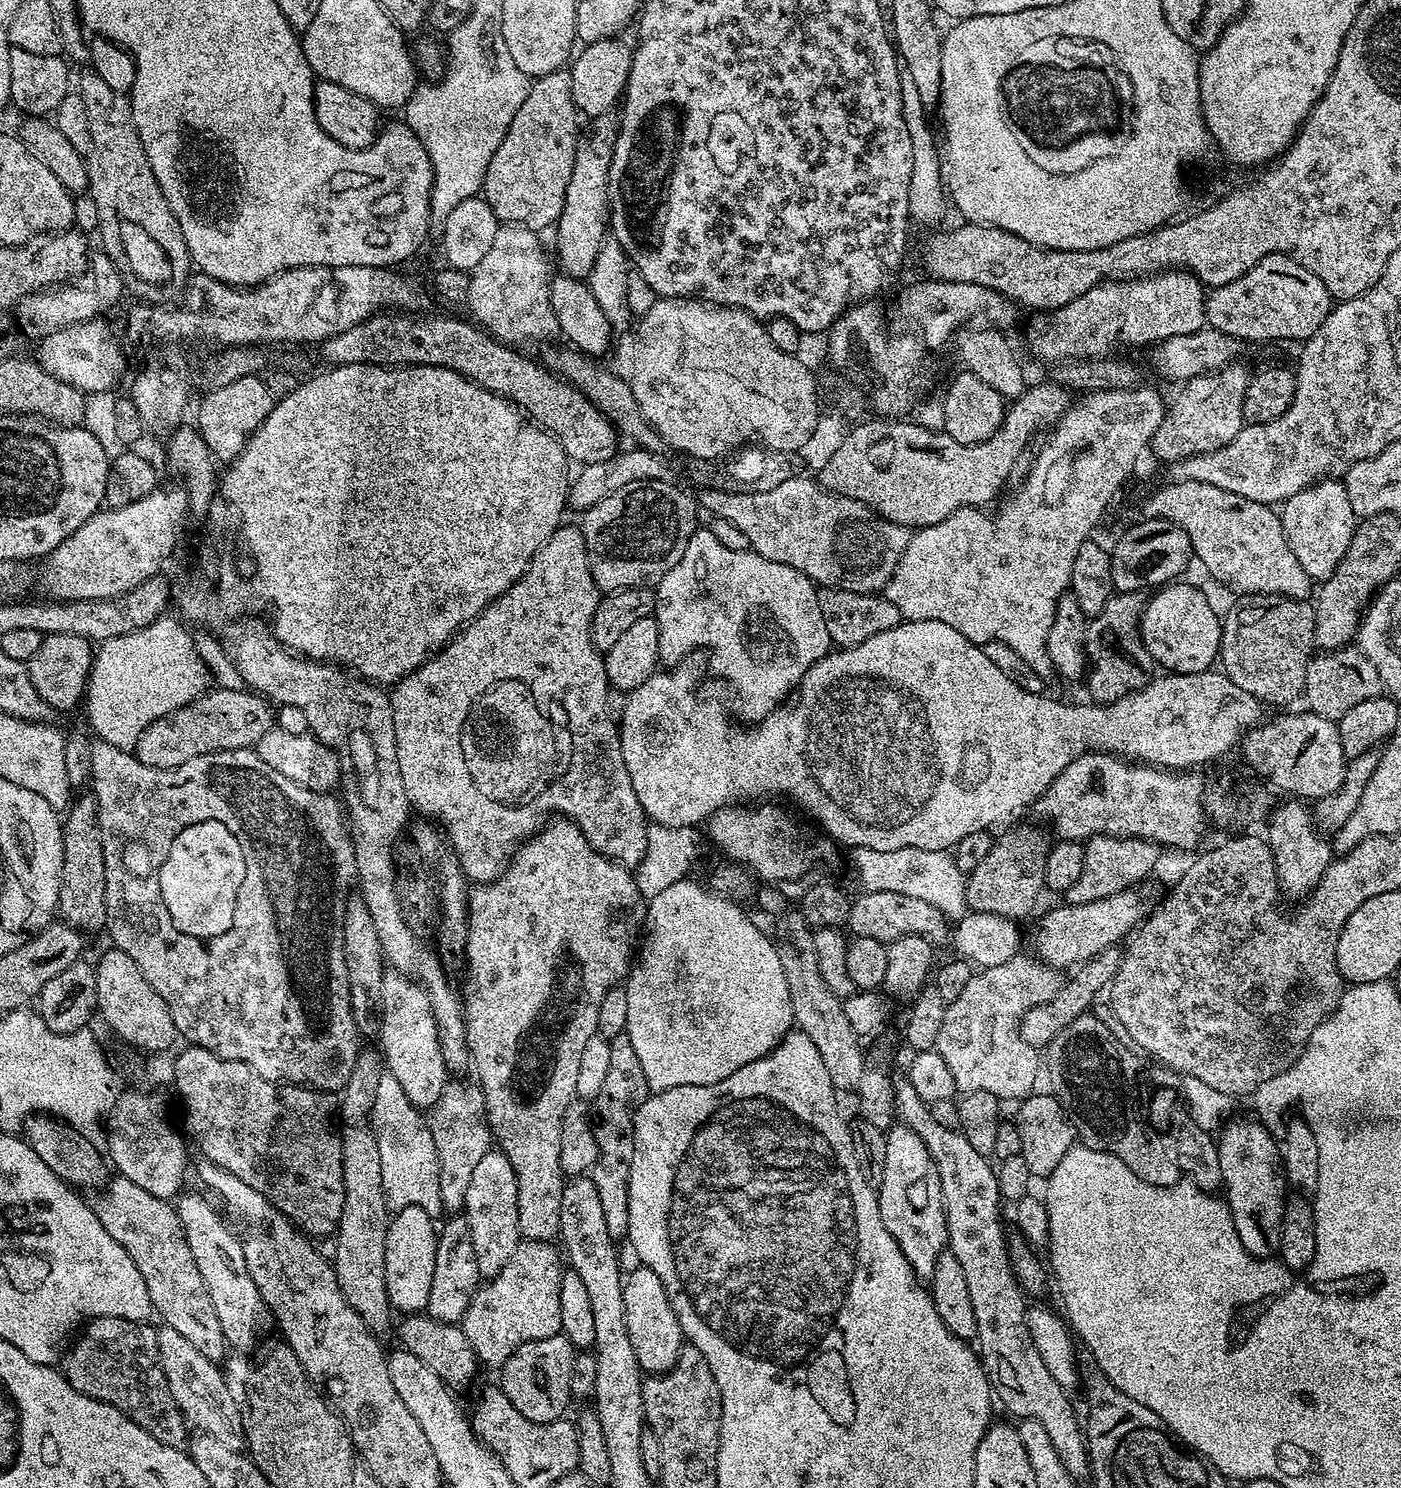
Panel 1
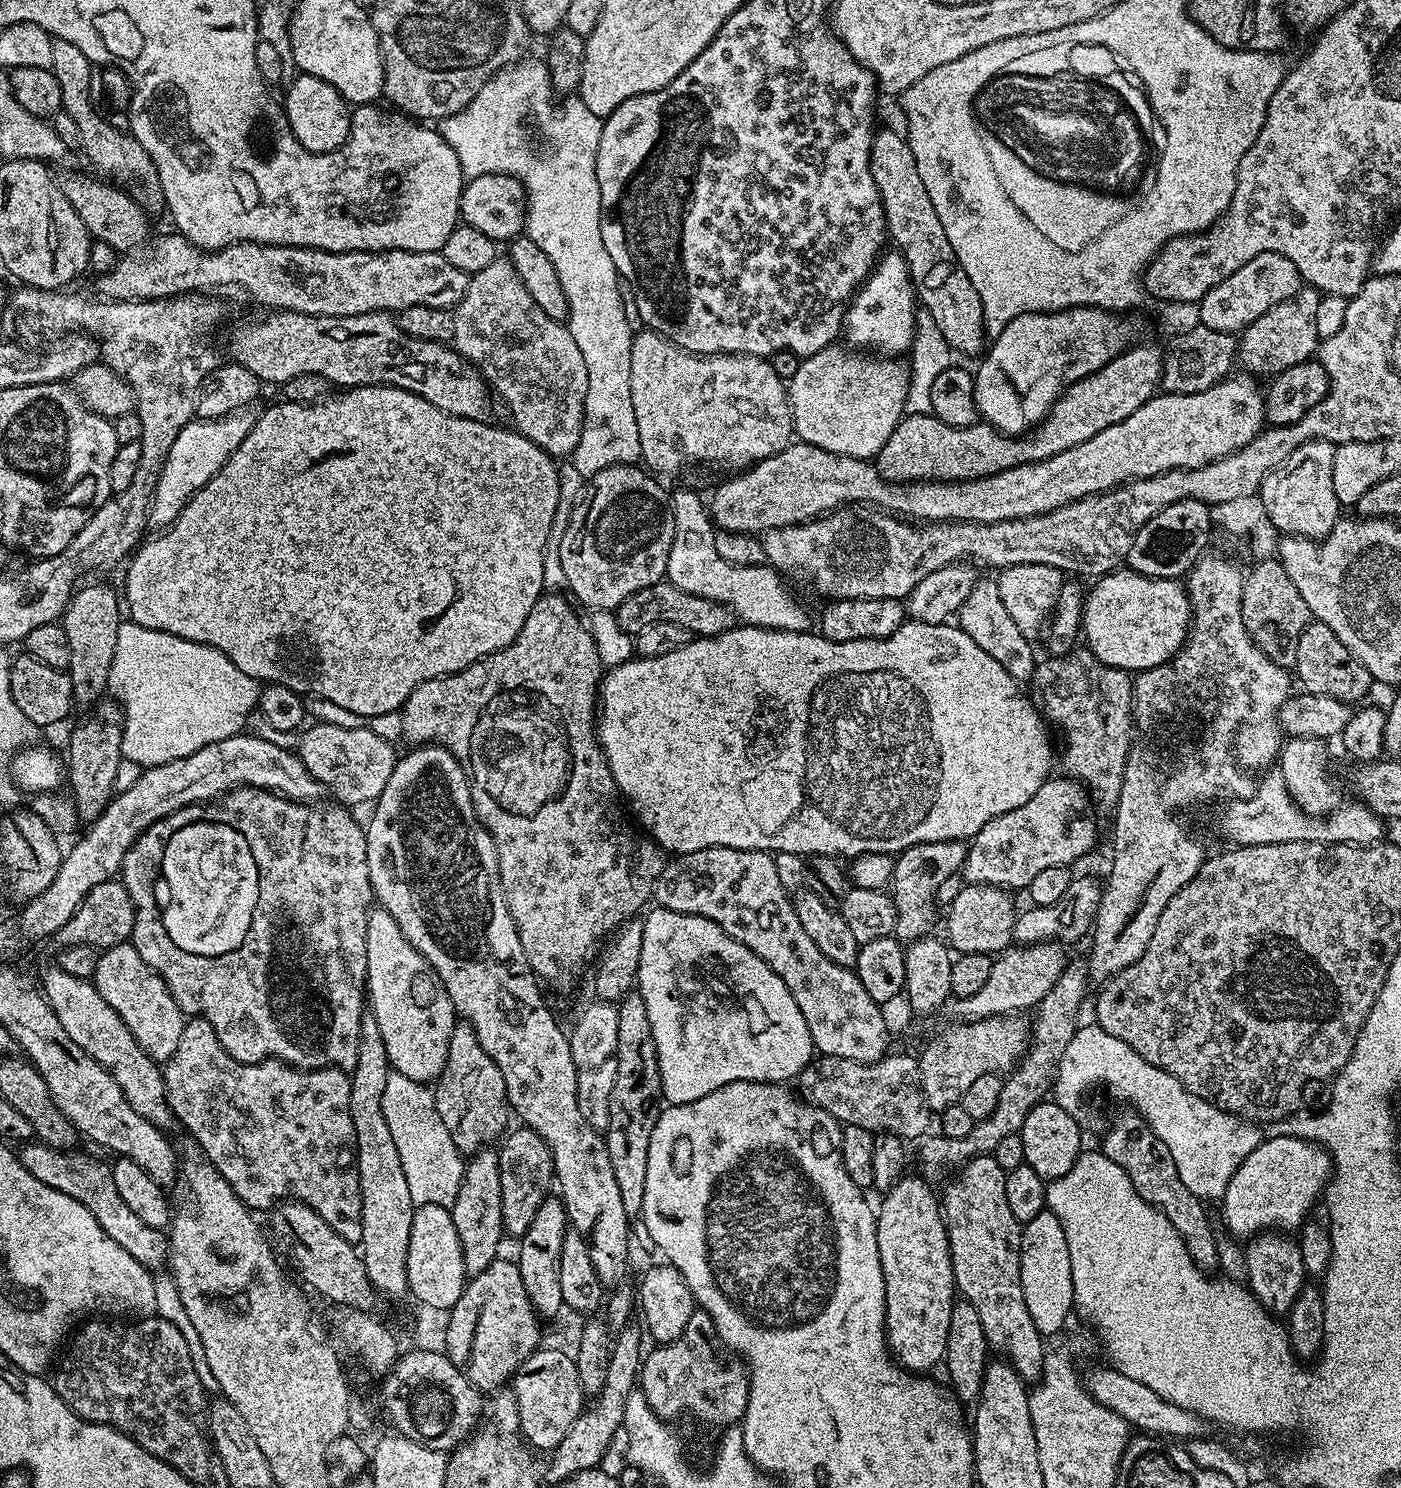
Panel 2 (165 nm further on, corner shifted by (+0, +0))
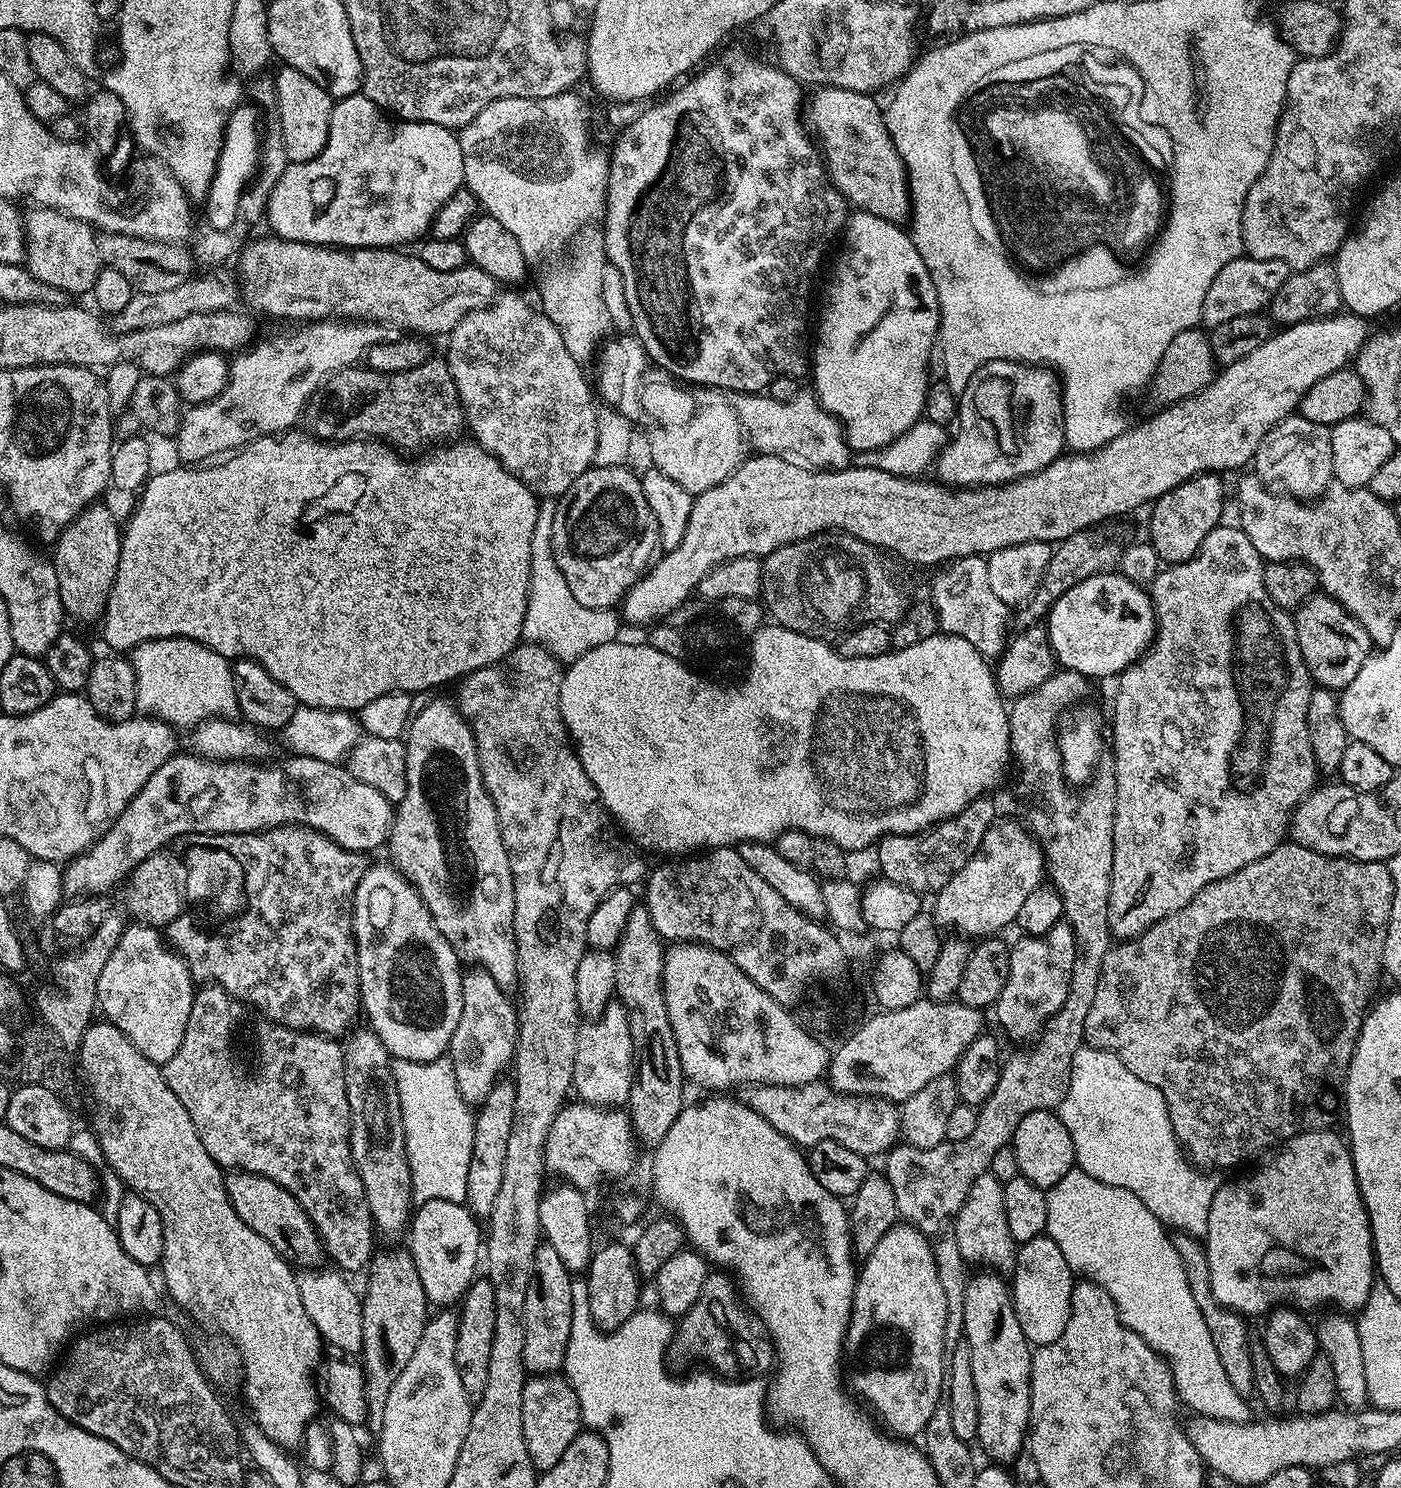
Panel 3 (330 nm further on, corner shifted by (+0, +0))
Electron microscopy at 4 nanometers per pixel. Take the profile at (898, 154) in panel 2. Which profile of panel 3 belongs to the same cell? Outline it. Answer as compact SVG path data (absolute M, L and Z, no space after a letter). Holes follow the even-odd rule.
M820 86L813 92L806 100L806 128L818 145L828 179L853 209L903 225L912 210L908 175L884 125L881 105L876 105L877 97L831 86Z

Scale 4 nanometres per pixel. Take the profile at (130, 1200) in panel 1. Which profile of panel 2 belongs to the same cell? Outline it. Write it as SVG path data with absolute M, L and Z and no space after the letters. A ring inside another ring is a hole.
M28 1142L19 1149L18 1155L22 1166L38 1178L46 1186L54 1186L62 1190L62 1194L70 1194L74 1202L82 1202L90 1214L102 1226L130 1258L134 1258L143 1268L157 1270L164 1268L168 1258L168 1236L161 1229L146 1226L126 1202L122 1202L122 1194L118 1194L118 1186L114 1186L114 1174L112 1173L112 1164L106 1162L103 1164L96 1156L87 1156L81 1150L65 1150L63 1148L47 1148L45 1144L39 1142Z

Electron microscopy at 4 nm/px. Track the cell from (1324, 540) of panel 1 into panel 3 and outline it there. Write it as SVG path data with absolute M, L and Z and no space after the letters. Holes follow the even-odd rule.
M1299 414L1288 416L1272 428L1254 457L1254 472L1262 483L1273 490L1281 488L1301 502L1312 502L1324 495L1334 480L1333 466L1331 431Z

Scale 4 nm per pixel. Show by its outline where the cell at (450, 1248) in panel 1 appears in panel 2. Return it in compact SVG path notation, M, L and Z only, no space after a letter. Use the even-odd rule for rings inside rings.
M485 1146L467 1157L464 1177L458 1186L458 1198L454 1198L450 1211L454 1218L454 1230L458 1230L465 1277L482 1274L482 1270L486 1270L486 1266L501 1255L500 1239L506 1236L502 1222L500 1153L495 1147Z

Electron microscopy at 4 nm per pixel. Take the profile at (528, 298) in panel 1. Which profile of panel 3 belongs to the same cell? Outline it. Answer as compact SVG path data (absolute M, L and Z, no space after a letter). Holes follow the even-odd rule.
M504 290L485 308L474 310L470 314L466 314L466 318L459 320L452 331L447 333L446 340L448 340L448 353L446 353L448 369L454 378L454 386L458 386L460 404L464 407L467 427L469 429L472 427L473 434L471 433L471 435L474 437L475 443L488 449L491 456L499 456L536 493L537 497L560 498L571 492L578 477L587 468L593 467L594 450L598 450L598 422L596 421L598 408L597 405L592 405L594 392L593 389L592 392L588 389L588 380L584 377L583 370L580 369L583 368L581 361L575 360L570 354L570 350L566 350L566 342L562 342L562 334L558 330L558 326L554 326L554 322L550 322L550 318L543 310L537 305L535 308L526 297L519 296L516 290Z

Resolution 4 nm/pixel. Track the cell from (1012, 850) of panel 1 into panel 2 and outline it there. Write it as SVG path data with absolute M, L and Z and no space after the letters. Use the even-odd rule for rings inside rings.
M966 884L954 898L954 902L946 908L948 914L947 943L951 951L956 954L999 954L1013 943L1012 931L1018 915L1018 907L1010 898L1007 889L990 887L986 884Z

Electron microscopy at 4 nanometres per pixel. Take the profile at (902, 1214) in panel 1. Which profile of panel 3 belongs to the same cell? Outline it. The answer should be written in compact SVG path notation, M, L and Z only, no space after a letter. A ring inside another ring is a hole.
M897 1222L882 1234L859 1269L846 1341L849 1357L860 1360L865 1356L868 1359L864 1364L864 1376L852 1380L855 1395L875 1413L879 1423L897 1437L919 1437L930 1422L936 1403L942 1399L946 1388L944 1335L948 1332L948 1312L950 1305L946 1302L946 1294L942 1294L942 1282L938 1282L938 1270L928 1239L914 1225Z

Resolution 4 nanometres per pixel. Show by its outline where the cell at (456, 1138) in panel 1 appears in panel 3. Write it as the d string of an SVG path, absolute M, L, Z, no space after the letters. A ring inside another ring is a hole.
M479 966L463 973L460 989L462 1018L458 1018L458 1026L454 1026L446 1056L452 1062L452 1073L460 1097L469 1106L479 1106L484 1103L497 1080L505 1075L504 1067L513 1063L518 1035L518 1010L508 1001L509 993Z

